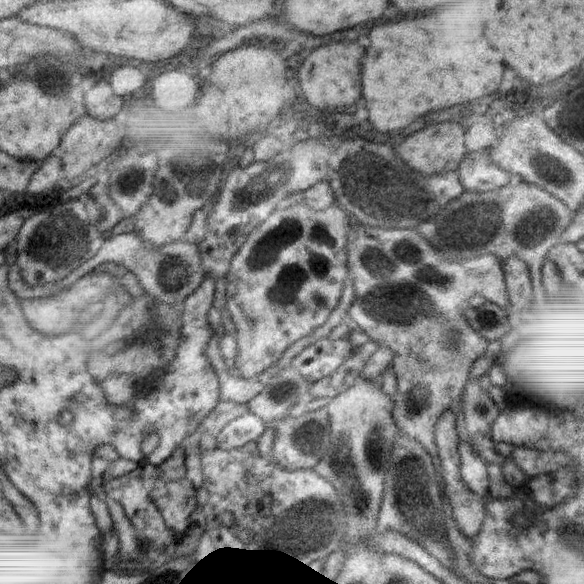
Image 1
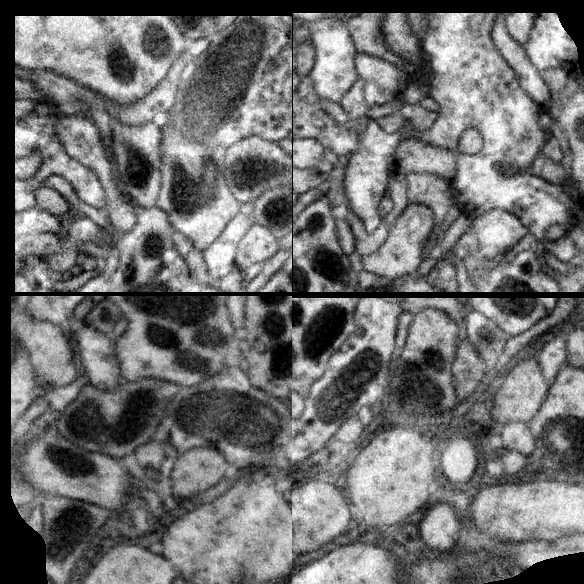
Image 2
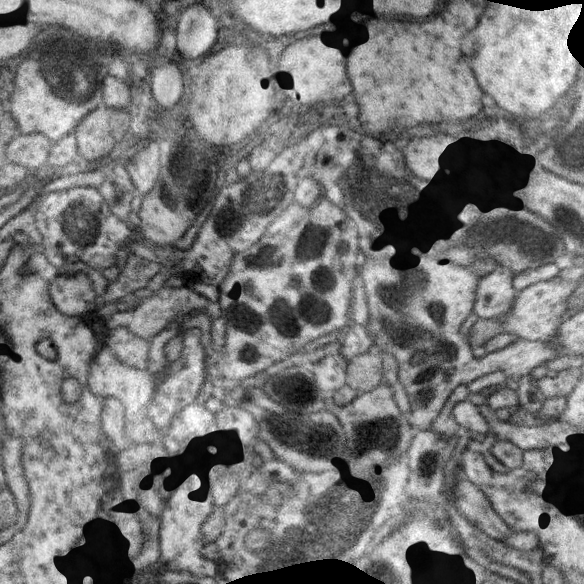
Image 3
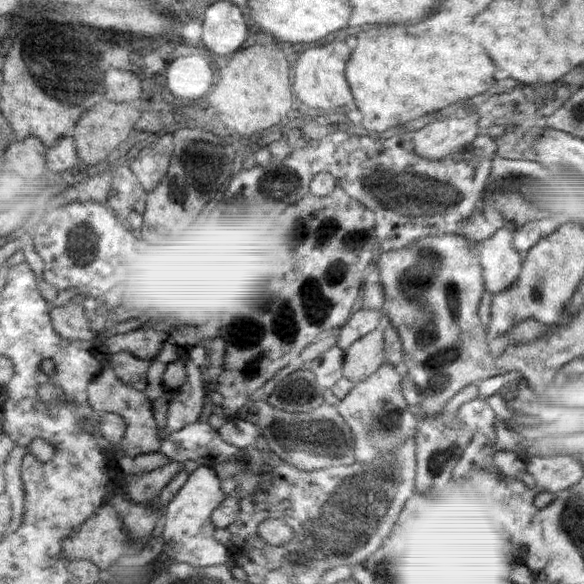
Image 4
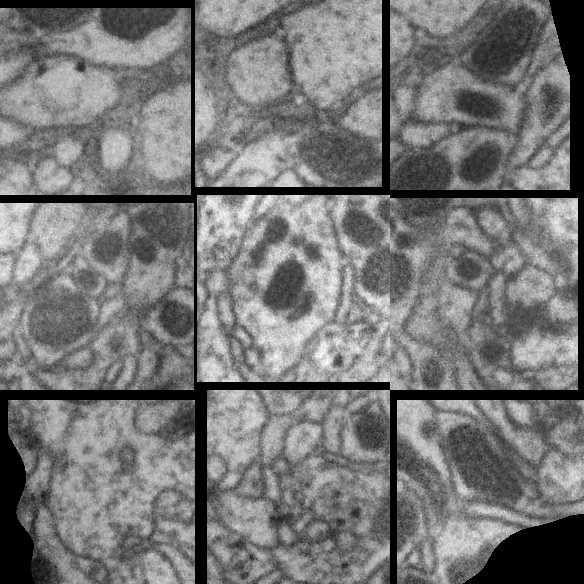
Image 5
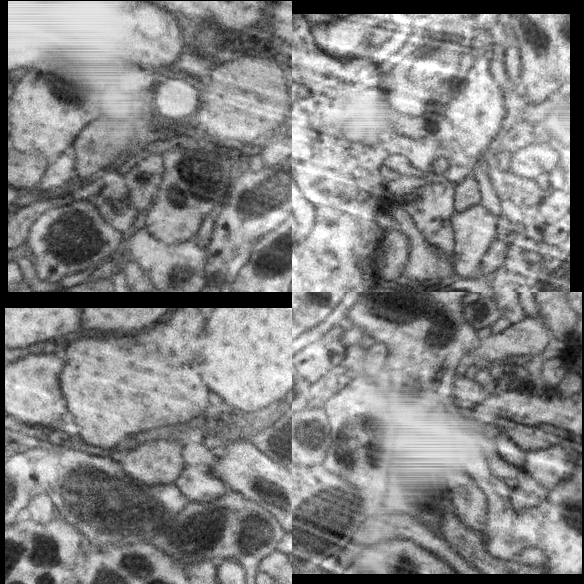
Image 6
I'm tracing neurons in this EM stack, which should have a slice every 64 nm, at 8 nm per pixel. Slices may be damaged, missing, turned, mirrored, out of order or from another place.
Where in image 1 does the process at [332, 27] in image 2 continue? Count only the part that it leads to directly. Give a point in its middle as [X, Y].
[177, 499]

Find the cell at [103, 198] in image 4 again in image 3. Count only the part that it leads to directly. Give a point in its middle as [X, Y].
[75, 297]

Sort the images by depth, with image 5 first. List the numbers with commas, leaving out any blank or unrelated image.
5, 1, 6, 2, 3, 4

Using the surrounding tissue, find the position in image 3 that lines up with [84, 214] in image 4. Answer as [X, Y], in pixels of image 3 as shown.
[85, 200]

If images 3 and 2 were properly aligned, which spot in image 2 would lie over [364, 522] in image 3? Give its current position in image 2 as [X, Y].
[185, 102]

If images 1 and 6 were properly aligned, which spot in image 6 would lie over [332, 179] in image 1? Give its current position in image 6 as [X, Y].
[54, 495]

